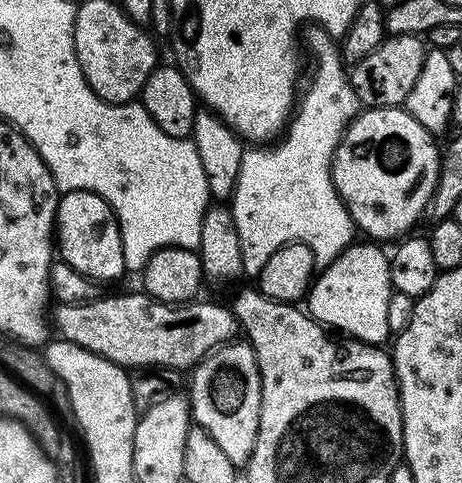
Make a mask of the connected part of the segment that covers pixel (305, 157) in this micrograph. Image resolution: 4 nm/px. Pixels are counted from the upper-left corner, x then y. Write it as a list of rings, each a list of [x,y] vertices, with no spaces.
[[[312,25],[307,29],[309,30],[308,47],[316,54],[316,72],[312,75],[312,84],[310,84],[305,91],[303,88],[302,94],[298,99],[298,106],[295,108],[294,114],[291,116],[290,122],[287,124],[282,137],[277,138],[271,145],[256,145],[251,149],[245,150],[244,156],[242,157],[242,169],[238,169],[238,181],[236,182],[236,187],[232,190],[230,206],[232,208],[232,216],[234,217],[234,225],[238,225],[238,237],[242,241],[242,265],[244,266],[244,275],[248,277],[250,277],[250,275],[252,275],[252,277],[259,276],[262,265],[266,265],[266,261],[270,261],[272,254],[278,249],[285,247],[287,243],[306,244],[314,253],[317,268],[326,268],[350,246],[358,235],[356,223],[350,217],[350,213],[346,209],[346,205],[342,201],[342,197],[338,193],[338,189],[332,180],[332,159],[336,155],[336,150],[342,141],[345,129],[347,129],[352,123],[352,120],[360,114],[362,104],[360,98],[354,93],[354,89],[352,88],[349,68],[346,66],[341,52],[337,50],[337,40],[329,35],[323,27]]]

